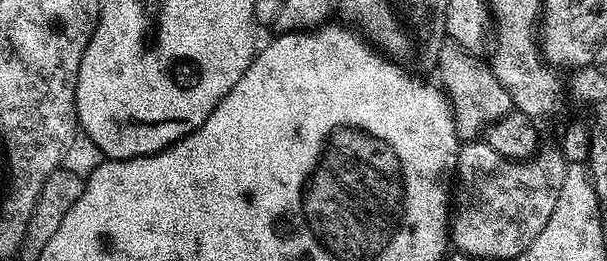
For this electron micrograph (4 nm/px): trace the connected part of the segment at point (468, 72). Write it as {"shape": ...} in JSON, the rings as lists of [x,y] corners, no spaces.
{"shape":[[[450,38],[438,49],[436,71],[442,79],[441,91],[450,101],[450,110],[454,113],[454,125],[459,141],[477,140],[486,131],[489,124],[502,119],[511,111],[510,95],[490,69],[489,63],[480,55],[458,44],[457,39]]]}

